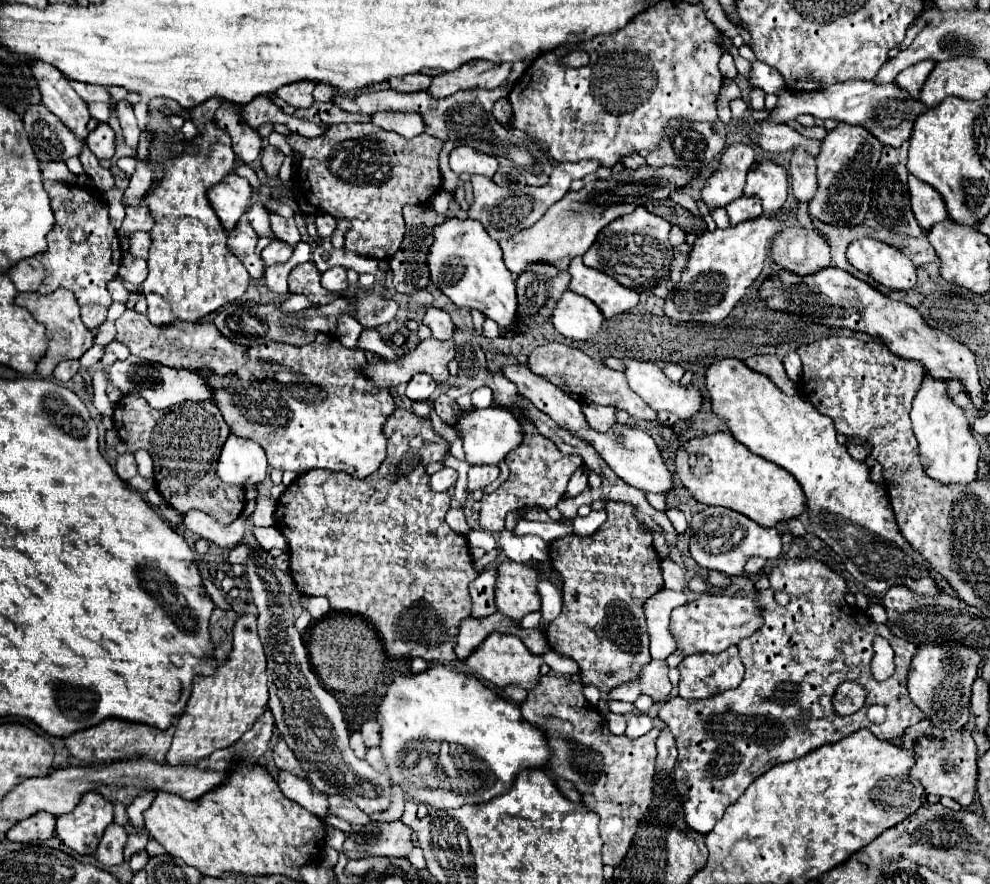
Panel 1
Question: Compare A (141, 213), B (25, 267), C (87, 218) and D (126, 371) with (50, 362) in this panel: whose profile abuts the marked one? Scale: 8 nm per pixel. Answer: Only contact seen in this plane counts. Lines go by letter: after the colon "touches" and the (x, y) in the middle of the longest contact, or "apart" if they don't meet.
A: apart
B: touches (27, 291)
C: touches (76, 301)
D: apart

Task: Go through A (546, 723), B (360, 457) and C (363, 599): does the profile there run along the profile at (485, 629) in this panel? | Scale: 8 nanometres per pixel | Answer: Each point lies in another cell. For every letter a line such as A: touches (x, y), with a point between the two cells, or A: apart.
A: apart
B: apart
C: touches (457, 637)

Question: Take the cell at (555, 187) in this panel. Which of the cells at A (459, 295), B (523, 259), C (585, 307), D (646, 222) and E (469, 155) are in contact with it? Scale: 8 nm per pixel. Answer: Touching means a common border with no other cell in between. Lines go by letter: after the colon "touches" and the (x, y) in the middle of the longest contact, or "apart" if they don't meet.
A: touches (484, 229)
B: touches (537, 221)
C: apart
D: apart
E: touches (482, 175)

